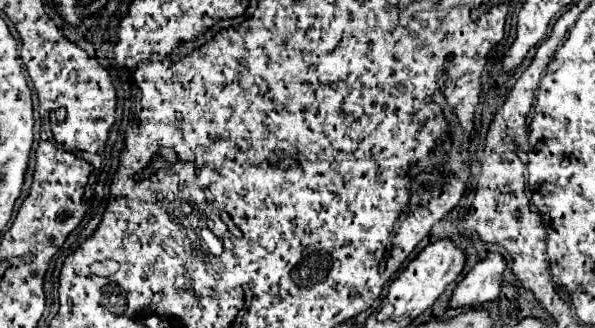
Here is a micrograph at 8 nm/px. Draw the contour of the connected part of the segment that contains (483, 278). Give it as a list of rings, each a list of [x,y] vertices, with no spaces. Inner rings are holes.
[[[489,254],[487,260],[477,262],[469,270],[469,274],[459,280],[449,300],[449,308],[461,308],[461,306],[473,308],[485,302],[493,302],[501,290],[503,270],[505,260],[499,254]]]

